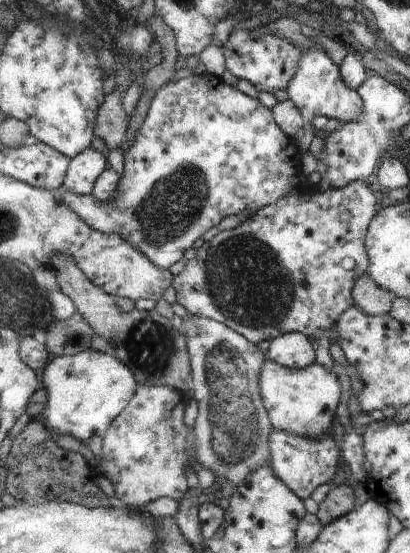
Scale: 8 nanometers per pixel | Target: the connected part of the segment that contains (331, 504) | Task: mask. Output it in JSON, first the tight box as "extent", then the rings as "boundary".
{"extent":[316,483,355,525],"boundary":[[[343,483],[342,485],[332,486],[325,499],[318,505],[316,516],[321,521],[321,525],[343,517],[355,507],[354,490],[351,486]]]}

